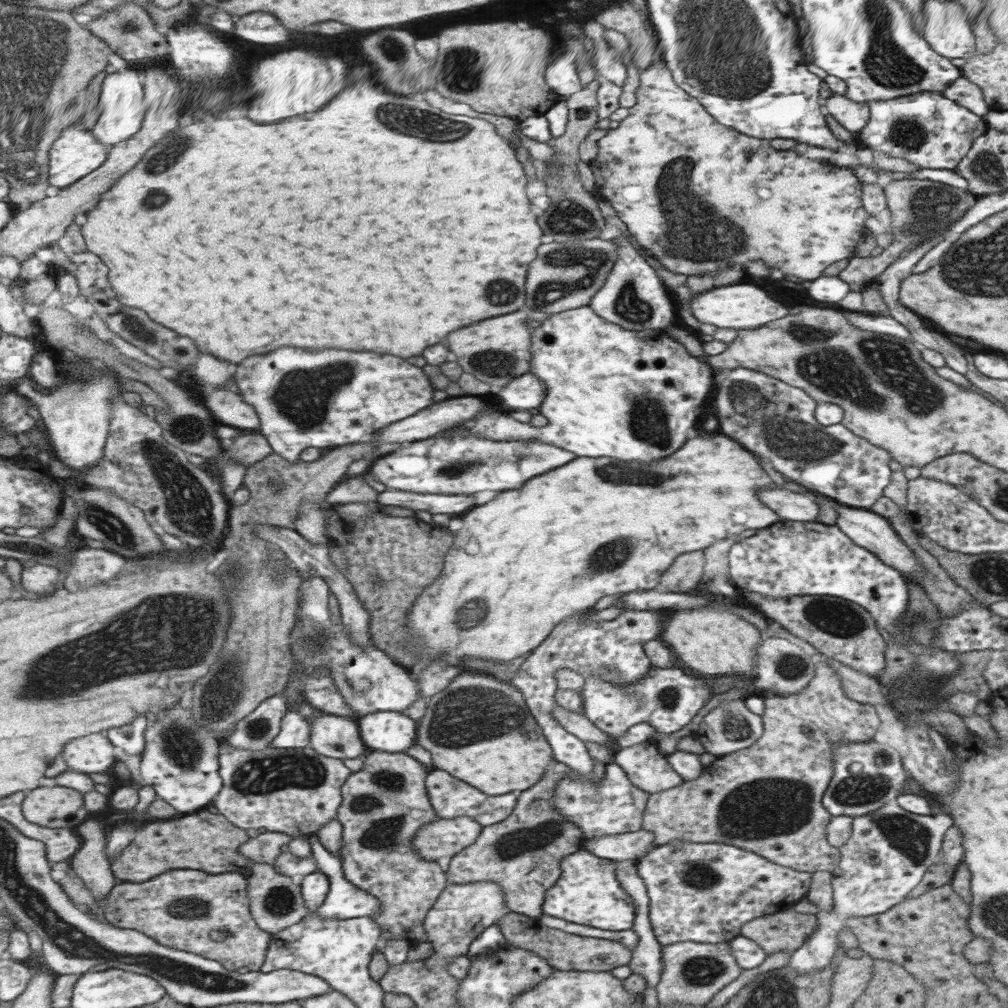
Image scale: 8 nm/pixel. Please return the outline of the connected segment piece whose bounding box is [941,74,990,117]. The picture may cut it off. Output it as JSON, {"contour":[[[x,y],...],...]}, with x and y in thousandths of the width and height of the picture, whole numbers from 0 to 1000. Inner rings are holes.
{"contour":[[[953,73],[948,81],[934,91],[942,99],[949,100],[951,104],[962,108],[970,115],[977,115],[981,112],[974,88],[969,83],[962,81],[956,73]]]}

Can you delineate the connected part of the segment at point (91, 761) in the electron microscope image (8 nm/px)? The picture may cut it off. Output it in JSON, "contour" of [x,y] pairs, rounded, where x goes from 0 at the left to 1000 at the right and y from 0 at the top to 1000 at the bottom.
{"contour":[[[105,728],[83,730],[71,734],[63,746],[65,756],[83,768],[107,768],[116,759],[115,740]]]}

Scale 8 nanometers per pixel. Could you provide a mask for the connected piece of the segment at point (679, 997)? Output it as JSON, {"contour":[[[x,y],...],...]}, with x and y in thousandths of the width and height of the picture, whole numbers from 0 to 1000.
{"contour":[[[681,934],[656,938],[656,953],[658,963],[650,978],[654,996],[700,997],[708,987],[722,979],[739,963],[732,956],[723,934],[712,937]]]}

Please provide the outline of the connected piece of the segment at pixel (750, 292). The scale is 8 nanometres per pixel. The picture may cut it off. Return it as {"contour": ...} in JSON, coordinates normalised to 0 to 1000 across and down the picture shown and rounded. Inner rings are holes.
{"contour":[[[728,282],[728,284],[716,284],[708,286],[708,290],[698,290],[696,294],[688,294],[685,298],[685,310],[690,313],[690,317],[698,321],[706,321],[712,325],[728,325],[728,327],[746,327],[754,325],[766,317],[772,317],[782,312],[782,306],[774,300],[766,298],[758,288],[746,282]]]}

